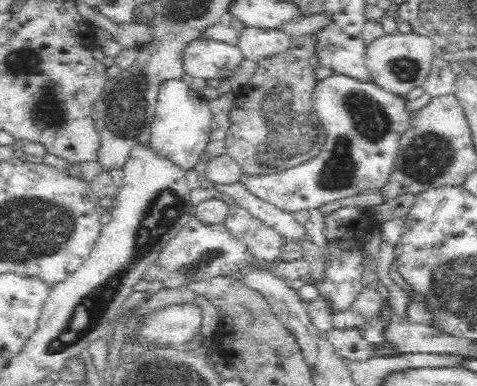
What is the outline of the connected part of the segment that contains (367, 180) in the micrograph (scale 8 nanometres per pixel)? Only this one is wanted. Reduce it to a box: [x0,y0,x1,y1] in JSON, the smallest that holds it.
[240,74,410,210]

